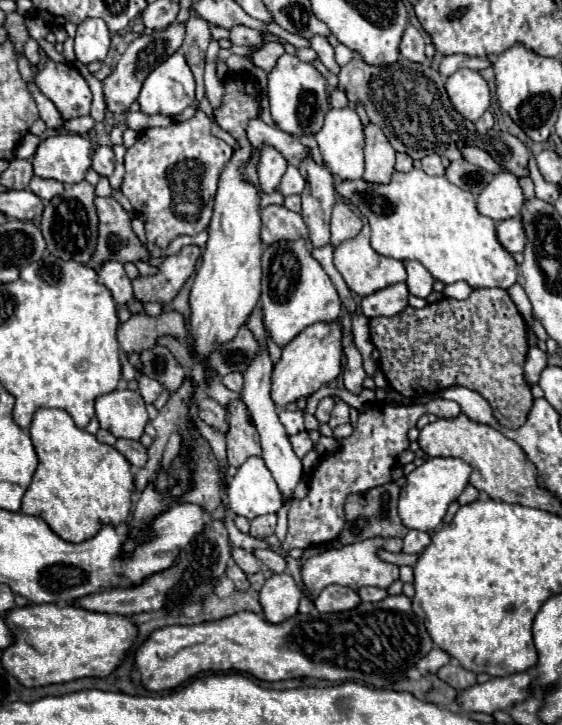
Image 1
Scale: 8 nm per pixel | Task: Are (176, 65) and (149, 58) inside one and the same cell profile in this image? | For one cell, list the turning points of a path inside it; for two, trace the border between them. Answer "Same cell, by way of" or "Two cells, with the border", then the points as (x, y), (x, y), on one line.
Two cells, with the border (137, 100), (144, 80), (148, 78), (152, 70), (168, 60), (177, 51), (181, 51)

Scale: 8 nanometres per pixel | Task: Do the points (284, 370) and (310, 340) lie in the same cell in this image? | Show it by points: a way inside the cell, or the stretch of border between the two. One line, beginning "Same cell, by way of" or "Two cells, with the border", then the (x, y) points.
Same cell, by way of (299, 358)

